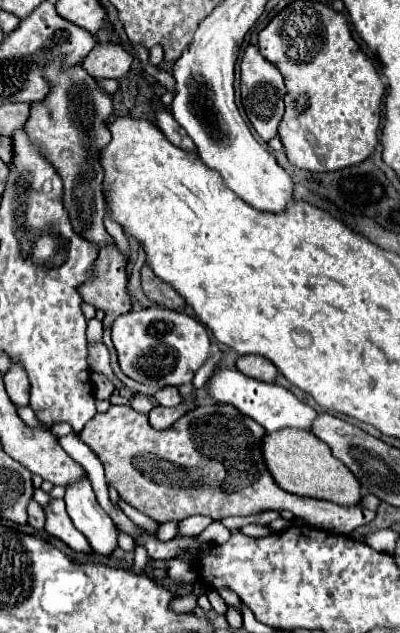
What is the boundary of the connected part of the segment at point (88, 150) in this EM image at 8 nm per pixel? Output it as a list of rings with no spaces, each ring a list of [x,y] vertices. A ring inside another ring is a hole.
[[[54,59],[44,67],[44,79],[50,83],[50,91],[42,101],[32,103],[26,131],[64,181],[64,207],[72,217],[72,227],[84,239],[102,247],[112,241],[102,223],[104,169],[100,167],[100,153],[110,143],[108,117],[112,115],[112,95],[98,87],[98,81],[82,69],[82,63],[66,71],[60,59]]]

